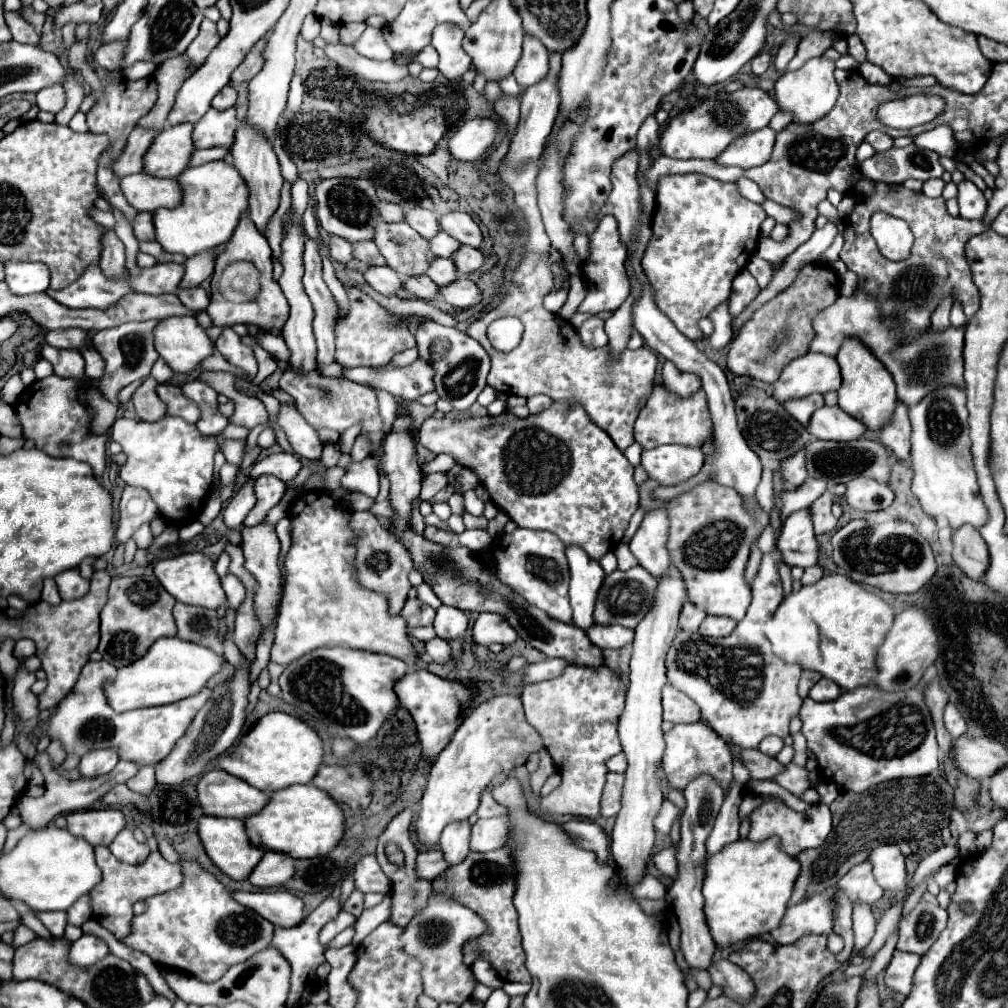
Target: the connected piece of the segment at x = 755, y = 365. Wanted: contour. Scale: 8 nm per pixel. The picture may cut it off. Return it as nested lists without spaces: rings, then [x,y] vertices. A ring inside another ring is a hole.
[[[807,264],[795,278],[795,282],[783,290],[779,296],[769,300],[753,318],[741,328],[741,332],[733,338],[727,352],[727,370],[737,376],[751,376],[763,382],[775,382],[777,374],[797,356],[807,352],[809,342],[813,340],[813,314],[825,310],[839,298],[839,278],[829,270],[827,264]],[[777,332],[785,332],[787,340],[779,346],[773,346],[773,336]],[[771,352],[769,358],[763,358]]]

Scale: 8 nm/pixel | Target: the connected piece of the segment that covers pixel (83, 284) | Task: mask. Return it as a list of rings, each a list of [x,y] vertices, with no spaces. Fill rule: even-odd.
[[[89,266],[89,270],[65,290],[47,290],[51,298],[67,308],[109,308],[117,298],[129,294],[129,284],[125,280],[105,278],[99,266]]]

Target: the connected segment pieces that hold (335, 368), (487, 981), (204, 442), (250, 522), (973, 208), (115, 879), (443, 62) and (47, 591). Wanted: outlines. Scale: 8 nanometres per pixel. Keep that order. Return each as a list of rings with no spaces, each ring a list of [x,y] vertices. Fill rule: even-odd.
[[[317,362],[317,370],[324,376],[333,377],[333,378],[345,378],[343,376],[343,370],[339,364],[336,362],[323,365]]]
[[[475,960],[475,964],[473,964],[471,968],[473,968],[475,978],[477,978],[481,984],[485,984],[485,986],[489,986],[489,988],[493,988],[493,990],[503,986],[501,978],[495,974],[493,966],[489,966],[487,962],[483,962],[483,960]]]
[[[165,414],[157,422],[117,418],[115,424],[111,426],[111,438],[121,444],[123,454],[127,456],[127,462],[119,470],[119,476],[127,486],[145,488],[151,494],[153,502],[157,504],[163,520],[169,524],[183,526],[187,522],[197,520],[203,504],[207,502],[207,498],[211,494],[211,486],[213,486],[213,456],[219,450],[219,446],[213,438],[203,436],[195,424],[189,424],[183,418],[175,418],[169,414]]]
[[[261,476],[255,480],[255,496],[257,496],[257,504],[255,508],[249,512],[249,516],[245,518],[245,526],[257,526],[265,520],[267,512],[279,504],[279,500],[283,498],[285,492],[285,482],[281,482],[275,476]]]
[[[963,180],[957,184],[957,202],[961,208],[961,216],[963,218],[981,218],[981,214],[985,212],[987,200],[983,196],[983,192],[969,180]]]
[[[97,846],[95,856],[97,856],[99,868],[103,870],[103,880],[91,890],[93,916],[101,926],[105,926],[109,932],[113,932],[117,940],[121,940],[125,934],[129,934],[129,922],[133,920],[133,910],[131,910],[133,902],[161,894],[161,892],[169,892],[183,882],[179,864],[169,864],[159,852],[151,852],[149,858],[137,866],[119,862],[117,858],[113,858],[111,850],[105,846]]]
[[[439,24],[433,30],[433,48],[439,52],[439,72],[453,80],[453,78],[461,78],[469,66],[471,66],[471,58],[469,54],[463,50],[463,36],[465,32],[455,26],[455,24]]]
[[[53,578],[45,580],[41,600],[49,602],[49,604],[57,604],[57,602],[61,602],[61,598],[59,598],[59,590],[57,590],[57,584],[55,584],[55,580],[53,580]]]

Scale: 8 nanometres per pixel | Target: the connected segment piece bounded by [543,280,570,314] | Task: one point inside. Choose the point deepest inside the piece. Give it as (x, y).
(553, 302)

